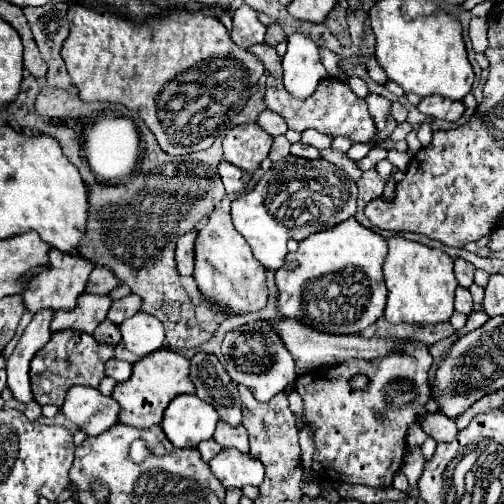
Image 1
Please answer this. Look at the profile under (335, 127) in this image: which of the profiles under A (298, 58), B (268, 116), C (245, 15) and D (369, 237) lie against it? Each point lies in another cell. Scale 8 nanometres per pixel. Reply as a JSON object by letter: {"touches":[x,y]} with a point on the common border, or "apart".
{"A":{"touches":[287,89]},"B":{"touches":[279,115]},"C":{"touches":[256,44]},"D":"apart"}

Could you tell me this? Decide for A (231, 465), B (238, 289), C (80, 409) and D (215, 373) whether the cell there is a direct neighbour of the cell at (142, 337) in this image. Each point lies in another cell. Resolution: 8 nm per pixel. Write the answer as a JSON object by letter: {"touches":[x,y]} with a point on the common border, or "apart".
{"A":"apart","B":"apart","C":"apart","D":"apart"}

